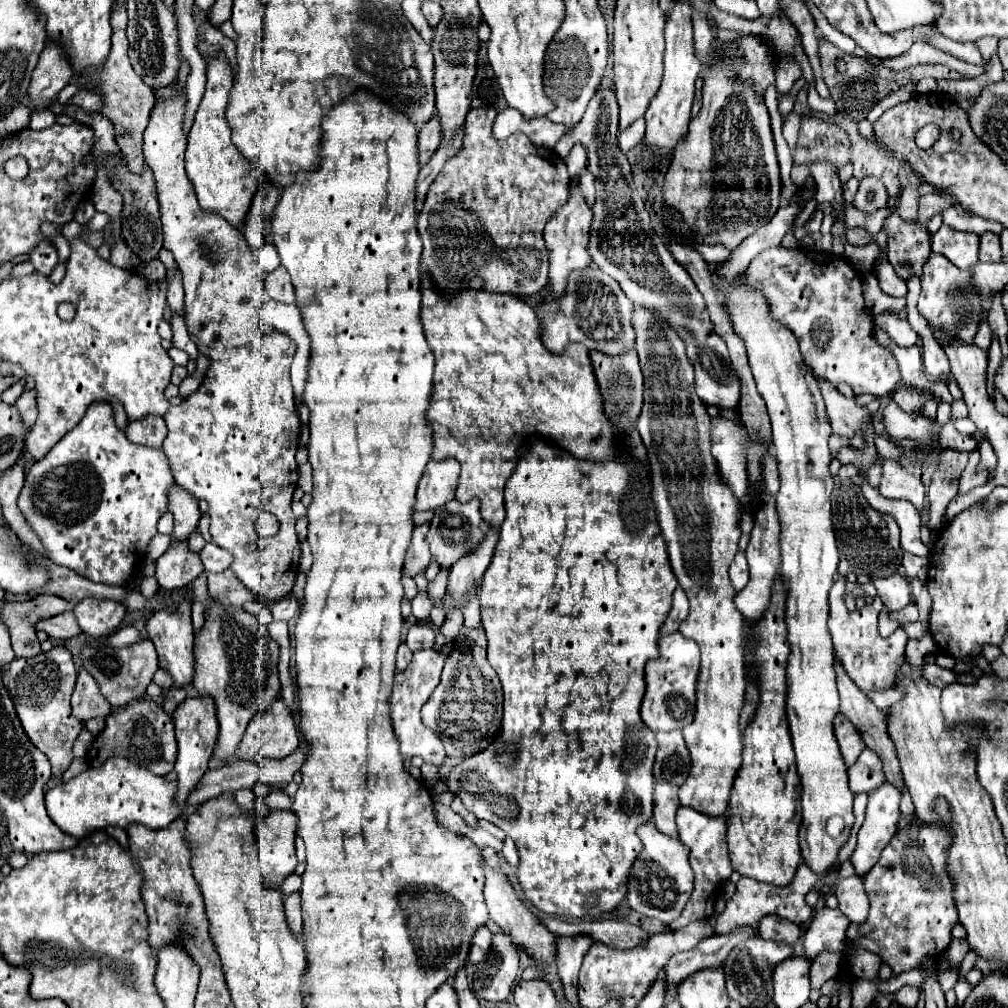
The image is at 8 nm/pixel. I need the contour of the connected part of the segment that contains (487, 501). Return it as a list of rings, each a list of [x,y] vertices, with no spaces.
[[[427,271],[421,275],[421,289],[421,323],[427,343],[435,353],[433,397],[427,411],[427,423],[433,429],[431,457],[455,457],[461,463],[461,475],[455,491],[457,501],[465,503],[479,497],[481,517],[493,527],[499,527],[505,517],[503,487],[517,465],[519,447],[531,433],[541,433],[545,439],[551,439],[579,459],[599,461],[615,455],[615,435],[603,413],[603,401],[585,345],[569,343],[561,353],[551,353],[541,343],[541,323],[535,309],[523,297],[469,289],[445,299],[437,287],[433,287],[433,277]]]

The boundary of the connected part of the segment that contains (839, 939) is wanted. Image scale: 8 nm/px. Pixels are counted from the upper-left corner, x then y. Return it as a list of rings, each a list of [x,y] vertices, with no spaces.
[[[817,909],[803,935],[805,957],[813,959],[821,951],[841,951],[849,925],[851,921],[839,909]]]

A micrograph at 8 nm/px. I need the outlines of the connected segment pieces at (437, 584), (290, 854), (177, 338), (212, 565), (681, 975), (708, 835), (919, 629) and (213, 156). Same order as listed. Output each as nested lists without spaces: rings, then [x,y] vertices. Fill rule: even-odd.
[[[441,569],[437,573],[437,577],[429,583],[429,595],[431,597],[441,597],[447,589],[447,577],[449,577],[449,569]]]
[[[271,809],[267,817],[259,819],[257,823],[257,839],[259,839],[259,855],[261,855],[261,869],[263,881],[267,887],[279,889],[283,879],[295,871],[297,857],[295,857],[295,829],[297,829],[297,815],[293,809]]]
[[[177,313],[171,315],[171,329],[173,329],[173,341],[171,341],[173,347],[183,349],[191,359],[195,359],[199,353],[197,353],[197,347],[187,333],[187,327],[185,327],[185,321],[181,315],[177,315]]]
[[[207,543],[199,551],[199,557],[205,565],[205,571],[211,571],[211,573],[221,573],[221,571],[229,569],[229,565],[233,563],[233,555],[229,555],[229,551],[225,551],[213,543]]]
[[[739,927],[739,929],[731,931],[729,935],[713,935],[709,939],[703,939],[695,949],[673,955],[669,959],[669,963],[665,965],[667,985],[675,987],[683,979],[687,979],[689,975],[693,975],[701,969],[721,967],[737,943],[743,943],[755,935],[757,935],[757,931],[753,931],[751,927]]]
[[[681,807],[677,811],[677,831],[679,831],[679,839],[683,841],[683,845],[687,845],[691,849],[689,859],[691,859],[691,867],[695,871],[695,889],[693,889],[689,903],[687,903],[685,911],[681,913],[681,917],[671,923],[671,927],[675,931],[685,927],[691,921],[709,919],[715,911],[715,899],[717,899],[721,881],[727,881],[733,873],[731,863],[729,863],[729,851],[725,847],[727,823],[723,817],[709,817],[709,815],[703,815],[699,811],[693,811],[689,807]]]
[[[915,621],[915,623],[903,623],[903,629],[905,629],[907,637],[911,637],[911,639],[919,639],[919,637],[923,637],[923,635],[927,633],[927,625],[921,623],[921,621]]]
[[[217,55],[213,63],[207,63],[207,87],[199,103],[197,115],[193,119],[193,127],[189,131],[185,165],[187,165],[187,175],[193,181],[199,205],[207,211],[219,213],[231,225],[241,227],[251,207],[253,193],[245,185],[245,177],[249,173],[249,161],[233,145],[231,129],[225,119],[225,107],[231,87],[233,87],[233,71],[229,63],[225,63],[225,59]]]

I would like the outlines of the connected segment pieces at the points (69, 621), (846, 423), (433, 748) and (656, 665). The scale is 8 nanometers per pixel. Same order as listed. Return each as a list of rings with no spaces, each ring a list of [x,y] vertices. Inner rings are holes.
[[[73,611],[39,621],[37,629],[43,629],[53,639],[71,639],[81,633],[81,629],[77,627],[77,619],[73,619]]]
[[[819,379],[817,383],[827,405],[827,415],[829,415],[833,433],[851,439],[857,433],[857,429],[865,429],[871,417],[871,413],[865,407],[859,407],[855,399],[841,395],[829,381]]]
[[[435,649],[415,651],[413,653],[413,661],[409,663],[409,669],[405,669],[405,671],[395,675],[393,695],[389,699],[391,713],[393,713],[395,735],[397,735],[399,743],[401,743],[401,755],[403,757],[419,755],[419,757],[423,757],[423,761],[433,763],[433,765],[443,765],[445,749],[443,749],[441,739],[437,739],[437,733],[429,731],[429,727],[423,725],[423,721],[421,721],[421,707],[427,703],[429,695],[439,685],[443,665],[445,665],[445,657],[439,651],[435,651]]]
[[[681,633],[659,637],[659,659],[647,661],[645,665],[647,691],[641,703],[643,723],[651,731],[683,729],[685,725],[693,723],[697,673],[699,673],[699,647],[693,639],[687,639]]]

